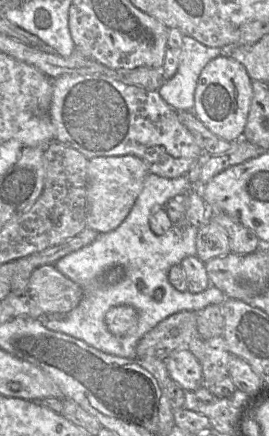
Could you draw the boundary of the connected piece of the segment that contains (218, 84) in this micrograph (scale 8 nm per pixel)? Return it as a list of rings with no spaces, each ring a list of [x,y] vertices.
[[[224,52],[211,60],[198,78],[194,113],[216,136],[229,142],[241,139],[253,97],[252,82],[243,64]]]

